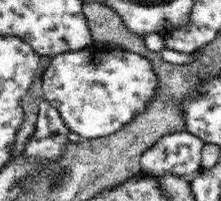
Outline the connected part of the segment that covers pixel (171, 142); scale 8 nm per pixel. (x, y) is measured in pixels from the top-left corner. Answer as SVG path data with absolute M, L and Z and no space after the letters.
M187 130L163 136L141 155L141 173L161 175L163 171L188 178L201 169L205 142Z

